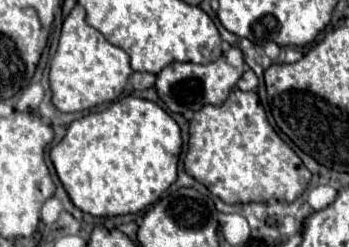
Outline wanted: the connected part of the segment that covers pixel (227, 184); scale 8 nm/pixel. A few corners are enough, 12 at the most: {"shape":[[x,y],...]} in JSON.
{"shape":[[256,92],[190,120],[184,170],[226,204],[294,202],[310,170]]}

